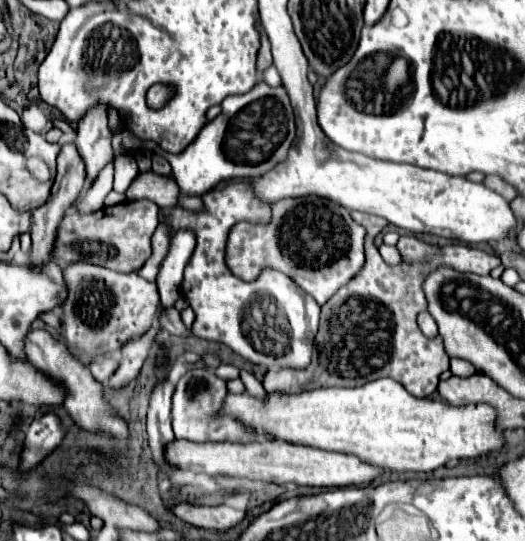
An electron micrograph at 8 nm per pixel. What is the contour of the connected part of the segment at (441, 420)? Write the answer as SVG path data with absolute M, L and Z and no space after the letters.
M378 379L370 381L362 387L354 389L314 389L302 393L268 393L266 399L258 399L244 393L228 393L222 413L238 419L246 427L254 427L256 435L268 435L270 439L280 439L294 445L316 447L324 451L354 455L360 461L386 469L386 471L434 471L442 467L448 459L474 459L478 455L498 451L504 447L504 439L494 425L496 411L488 405L468 405L468 407L452 407L444 401L418 399L410 395L398 381L394 379Z

